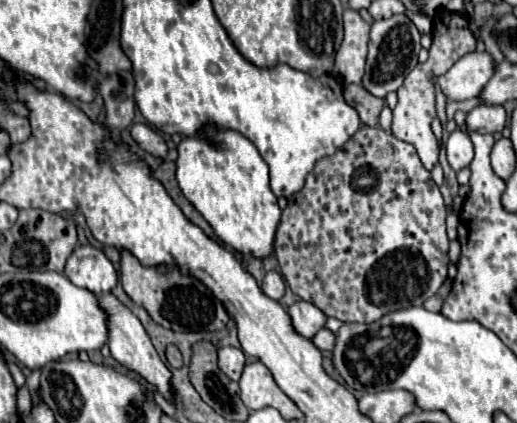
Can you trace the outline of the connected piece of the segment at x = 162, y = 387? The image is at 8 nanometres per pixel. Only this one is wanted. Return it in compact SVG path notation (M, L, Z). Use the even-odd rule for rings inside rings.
M112 293L100 297L100 307L110 315L110 319L108 319L108 329L110 329L108 347L110 347L112 357L114 357L122 367L126 367L128 371L136 373L140 379L144 379L148 385L156 387L156 391L158 391L166 401L172 403L174 397L176 397L176 393L174 393L174 389L172 389L172 383L170 383L172 373L170 373L170 369L162 363L162 359L158 357L158 353L156 353L156 349L154 349L148 333L144 331L140 319L138 319L128 307L124 307Z

